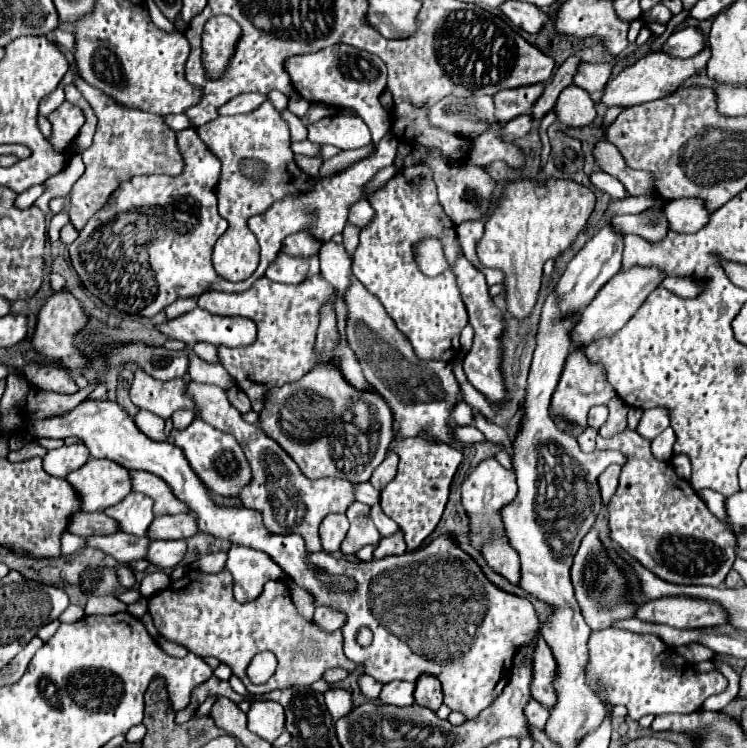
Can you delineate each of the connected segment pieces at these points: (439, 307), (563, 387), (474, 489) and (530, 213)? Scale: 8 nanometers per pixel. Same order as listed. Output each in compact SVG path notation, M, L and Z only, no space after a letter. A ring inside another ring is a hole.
M414 165L410 169L404 169L402 175L394 175L382 189L378 189L374 195L368 197L368 203L374 209L374 217L360 231L360 245L356 247L356 257L354 257L354 277L372 295L378 297L378 301L384 305L386 313L394 319L396 327L410 339L418 357L451 362L459 357L460 331L468 323L466 305L462 301L460 289L456 285L456 275L452 271L452 265L456 263L458 257L462 257L464 251L460 247L454 223L448 219L444 209L438 205L436 183L434 183L432 175L434 175L434 171L428 165ZM424 237L438 237L444 243L444 251L446 251L446 259L448 259L450 267L446 269L446 273L440 273L438 277L426 277L414 261L414 245L416 245L416 241L420 241Z
M584 347L574 349L564 365L564 371L560 375L558 387L552 395L552 405L550 405L550 413L556 417L562 417L564 421L578 421L578 425L586 425L586 415L588 409L592 405L598 403L608 403L612 397L616 395L614 387L608 383L606 379L606 371L602 369L602 365L594 365L588 361Z
M486 459L482 461L464 481L462 485L462 505L470 517L470 541L472 547L482 551L482 545L492 541L494 537L504 537L504 523L502 523L502 507L514 501L518 493L516 477L512 471L506 471L496 459Z
M570 179L550 181L512 181L506 185L506 195L500 207L486 217L486 231L478 243L478 257L488 267L498 267L506 273L508 313L516 319L526 319L540 291L542 265L564 253L576 235L584 229L594 209L594 193Z

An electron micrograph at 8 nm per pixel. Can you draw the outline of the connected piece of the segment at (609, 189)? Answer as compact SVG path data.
M594 171L590 176L590 181L597 189L608 193L613 199L623 199L627 194L622 183L604 171Z

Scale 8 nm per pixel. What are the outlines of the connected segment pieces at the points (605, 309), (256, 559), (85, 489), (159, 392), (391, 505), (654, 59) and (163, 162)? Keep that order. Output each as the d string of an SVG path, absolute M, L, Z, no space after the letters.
M634 265L626 271L618 271L598 291L598 295L592 299L592 303L580 313L580 321L572 329L574 345L588 345L590 341L594 341L598 337L608 337L608 335L616 333L618 329L622 329L622 325L626 325L626 321L636 313L636 309L646 301L646 297L664 281L664 277L666 277L666 273L662 273L662 269L658 269L658 267Z
M232 545L232 549L228 551L228 561L226 567L232 571L234 575L234 595L240 597L240 603L252 601L262 593L262 587L266 585L266 581L270 579L280 579L284 581L288 575L282 571L282 567L278 563L274 563L266 553L262 551L254 551L254 549L246 549L246 547L238 547Z
M90 459L66 479L80 495L82 511L104 511L132 491L130 471L110 459Z
M136 369L130 399L140 409L152 411L162 419L168 419L178 409L192 409L192 399L186 395L184 387L186 387L184 379L154 381L148 373Z
M398 437L390 443L390 451L394 451L400 459L398 475L390 481L380 493L382 511L400 525L406 541L406 551L416 551L422 541L436 529L444 507L448 503L452 477L462 463L462 453L450 449L450 445L442 441L428 441L422 437L404 439Z
M709 46L700 55L694 55L694 57L688 57L688 59L672 57L672 55L664 53L664 51L650 53L650 55L642 57L642 59L638 59L628 69L624 69L618 77L614 77L614 79L608 81L608 85L604 89L602 103L606 107L612 107L612 105L632 107L632 105L640 105L640 103L648 103L648 101L656 101L660 97L666 97L668 93L674 93L686 79L690 79L692 75L696 75L700 69L704 69L710 57L711 49Z
M60 49L64 57L68 59L68 65L74 69L74 85L84 95L84 99L90 103L98 117L98 127L94 135L94 143L82 153L86 171L84 175L74 183L70 191L70 221L80 231L88 219L100 211L108 197L120 187L122 181L128 181L134 175L152 175L152 173L164 173L164 175L180 175L184 169L182 155L176 145L176 133L164 123L164 117L142 113L136 109L122 109L122 105L116 105L112 97L102 93L100 89L88 85L78 71L76 59L72 51Z

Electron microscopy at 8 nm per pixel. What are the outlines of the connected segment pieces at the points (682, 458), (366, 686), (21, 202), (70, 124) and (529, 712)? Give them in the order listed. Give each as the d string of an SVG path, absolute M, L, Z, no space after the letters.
M686 454L674 455L671 459L671 463L674 466L674 469L676 469L676 473L678 473L680 477L690 480L692 465L689 457Z
M364 675L364 683L362 683L362 693L368 697L368 699L378 699L378 695L380 695L380 689L382 689L382 683L380 681L376 681L374 677L370 677L370 675Z
M34 185L34 187L26 189L24 193L20 193L20 195L16 197L16 205L18 205L18 209L26 209L26 207L30 207L30 205L32 205L44 191L46 191L44 185Z
M62 103L58 109L54 109L48 115L50 123L52 123L52 147L58 153L64 153L72 141L76 139L80 127L84 125L84 113L80 107L72 105L72 103Z
M530 699L528 705L524 707L524 715L526 715L528 723L534 725L534 727L538 727L538 729L544 729L544 725L548 721L548 713L550 711L544 705L540 705L538 701L534 701L534 699Z

